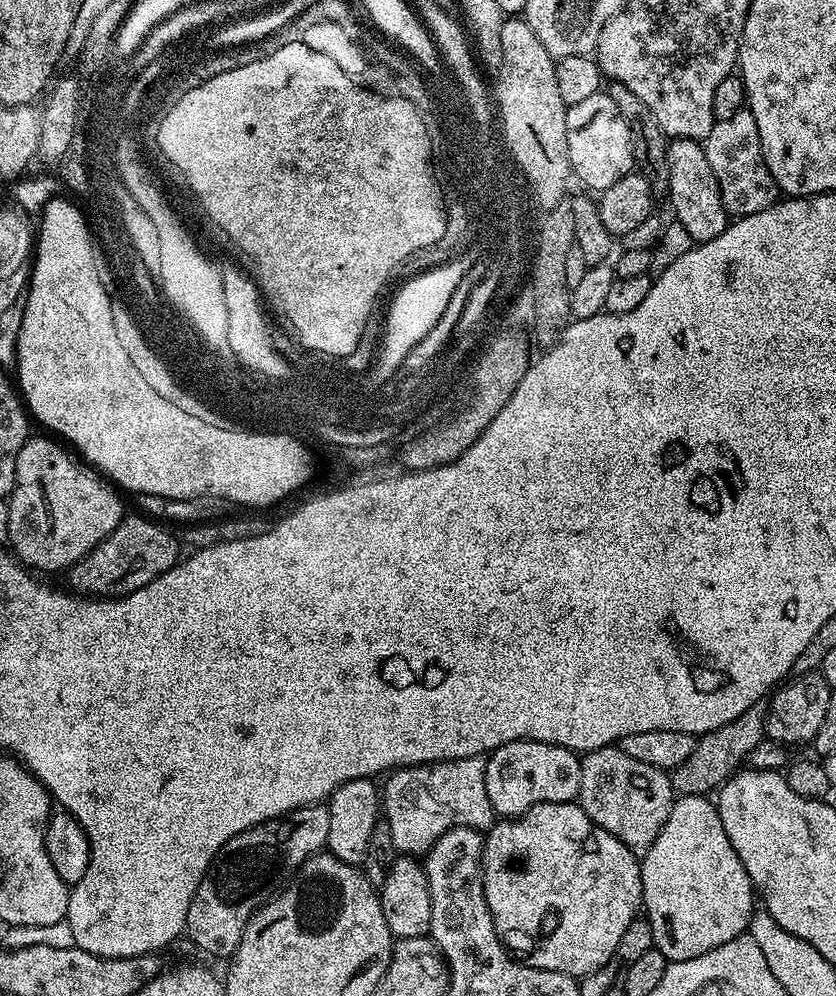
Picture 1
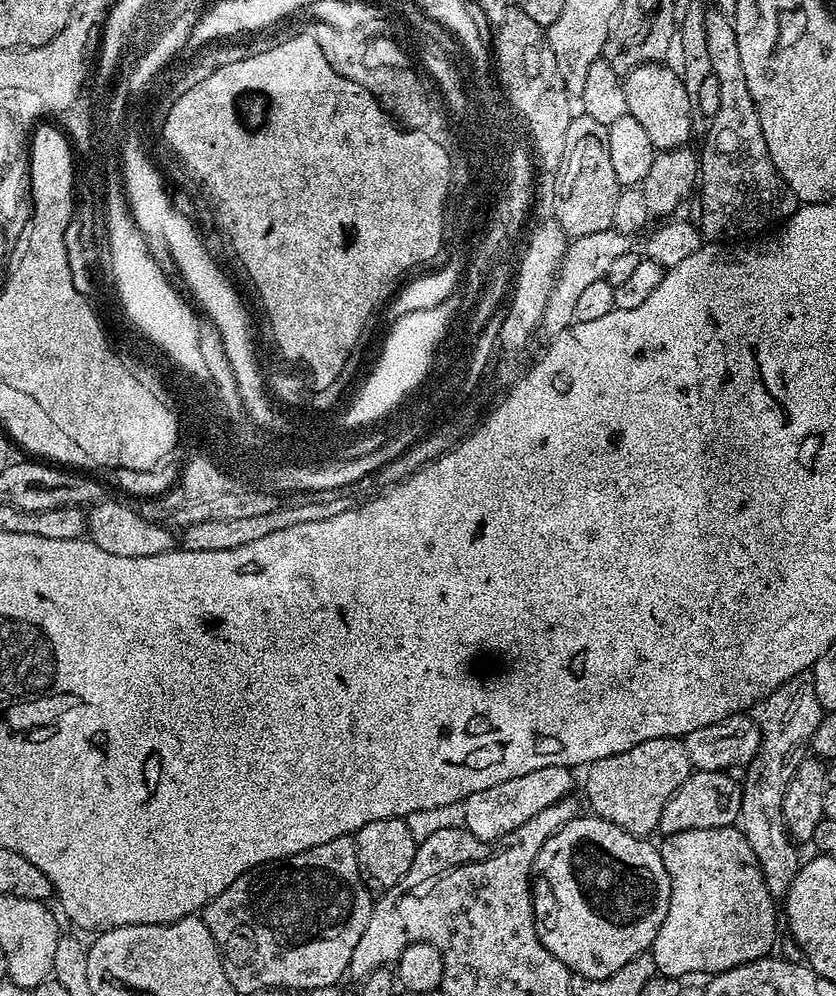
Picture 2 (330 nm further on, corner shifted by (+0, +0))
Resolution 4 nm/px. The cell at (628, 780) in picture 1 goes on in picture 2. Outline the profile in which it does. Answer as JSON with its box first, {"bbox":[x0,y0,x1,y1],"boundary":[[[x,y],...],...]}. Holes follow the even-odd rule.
{"bbox":[584,738,693,838],"boundary":[[[650,738],[646,742],[638,742],[638,746],[630,746],[630,750],[622,750],[622,754],[610,754],[610,758],[598,758],[593,764],[587,765],[584,776],[584,792],[588,795],[588,804],[595,815],[601,816],[606,822],[614,822],[626,834],[634,834],[645,838],[651,837],[659,829],[662,810],[666,802],[686,782],[686,778],[693,772],[690,758],[686,754],[683,739]]]}

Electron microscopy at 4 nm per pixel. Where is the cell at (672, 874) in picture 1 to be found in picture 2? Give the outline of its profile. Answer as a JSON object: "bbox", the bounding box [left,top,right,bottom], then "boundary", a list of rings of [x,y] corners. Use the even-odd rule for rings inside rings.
{"bbox":[650,827,778,978],"boundary":[[[739,827],[711,828],[710,830],[682,830],[673,836],[663,837],[662,843],[659,845],[659,850],[662,862],[666,866],[666,874],[670,878],[670,906],[666,910],[666,918],[662,918],[662,926],[658,930],[658,934],[654,938],[650,949],[659,975],[685,978],[684,976],[692,976],[695,972],[715,974],[730,970],[734,966],[742,966],[746,962],[765,959],[771,953],[768,951],[771,950],[772,943],[776,940],[778,904],[770,894],[770,890],[766,890],[766,882],[762,878],[762,870],[758,866],[758,858],[754,858],[754,850],[750,850],[750,842],[746,842],[746,838]]]}

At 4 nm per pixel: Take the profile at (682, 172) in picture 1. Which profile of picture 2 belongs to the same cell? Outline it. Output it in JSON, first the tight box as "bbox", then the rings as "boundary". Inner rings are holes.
{"bbox":[623,62,694,152],"boundary":[[[664,62],[640,64],[623,77],[628,115],[646,129],[650,142],[662,152],[683,148],[689,143],[694,117],[694,103],[687,97],[681,73],[675,67],[667,68],[666,65]]]}

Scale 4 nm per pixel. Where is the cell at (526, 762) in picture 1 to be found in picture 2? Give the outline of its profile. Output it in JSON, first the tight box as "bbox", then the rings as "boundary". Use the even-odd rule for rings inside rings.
{"bbox":[462,766,573,840],"boundary":[[[542,766],[542,770],[530,770],[522,778],[510,778],[510,782],[498,782],[498,786],[489,786],[487,790],[474,790],[462,801],[464,805],[463,828],[479,840],[497,840],[510,830],[530,822],[534,814],[554,806],[554,802],[569,799],[572,793],[573,769],[562,766]]]}

